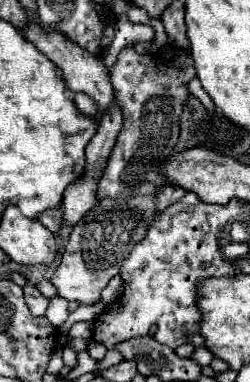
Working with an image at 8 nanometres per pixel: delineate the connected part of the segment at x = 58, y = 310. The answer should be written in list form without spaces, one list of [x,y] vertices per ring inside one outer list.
[[[55,296],[55,298],[49,300],[49,306],[47,306],[45,316],[49,318],[49,322],[53,326],[61,326],[67,320],[67,316],[69,316],[67,306],[69,306],[69,302],[65,302],[65,298],[61,298],[61,296]]]

